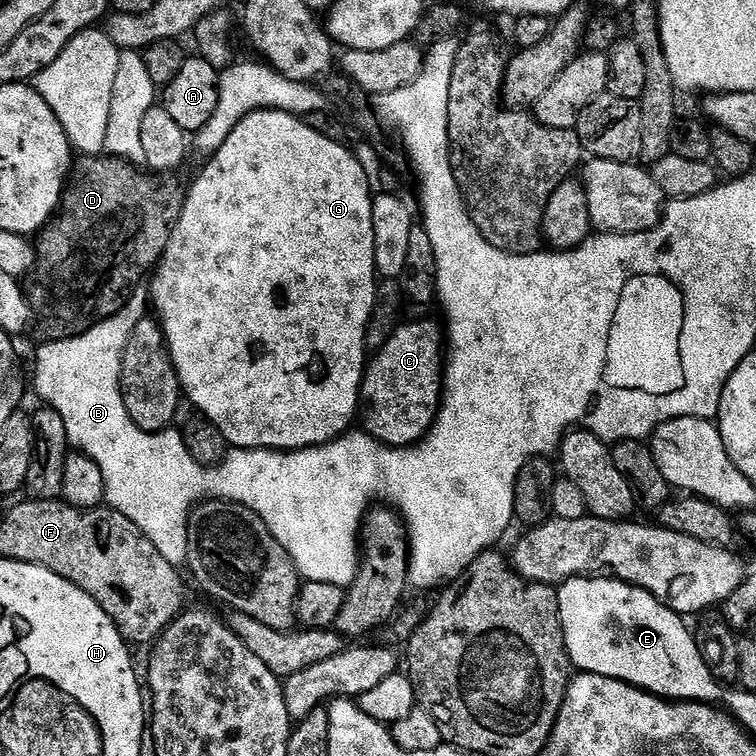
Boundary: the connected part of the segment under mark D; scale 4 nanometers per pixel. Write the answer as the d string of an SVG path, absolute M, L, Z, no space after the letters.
M101 154L75 161L66 185L62 211L39 233L40 241L37 239L34 244L38 257L34 276L40 279L41 290L48 292L44 296L44 305L38 308L38 324L40 320L40 328L49 341L80 336L95 324L118 315L133 292L141 287L140 279L159 265L186 199L185 189L180 189L179 182L167 179L170 179L167 175L153 174L119 156Z

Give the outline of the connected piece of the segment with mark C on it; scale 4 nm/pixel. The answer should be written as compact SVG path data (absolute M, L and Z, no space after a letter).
M408 324L396 329L396 333L392 335L386 342L386 346L382 346L373 356L376 356L367 361L364 370L364 385L360 387L360 406L358 409L359 415L364 416L363 431L367 432L374 440L379 440L382 444L387 444L389 448L407 448L415 446L427 437L432 430L432 425L436 422L436 414L440 411L442 403L442 389L446 379L446 344L440 341L440 328L436 324L432 324L427 328L424 324Z

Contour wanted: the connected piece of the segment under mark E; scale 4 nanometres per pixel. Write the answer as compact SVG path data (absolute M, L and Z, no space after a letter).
M608 574L571 576L559 585L560 621L568 659L573 669L593 672L624 680L636 688L642 688L654 696L673 702L720 702L724 696L721 681L710 674L706 662L696 645L693 629L687 628L685 617L667 608L661 600L625 580L618 580Z

